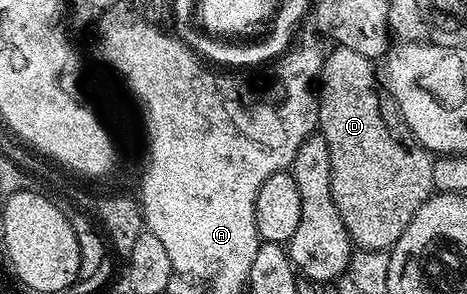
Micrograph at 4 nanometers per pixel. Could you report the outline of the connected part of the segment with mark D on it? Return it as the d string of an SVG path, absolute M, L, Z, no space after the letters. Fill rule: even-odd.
M336 46L333 47L333 49L332 53L328 52L327 55L323 57L323 64L318 77L318 99L320 102L318 132L319 135L326 138L326 146L330 150L330 170L332 171L330 174L330 190L332 191L334 206L338 208L338 214L346 226L348 236L352 239L352 243L357 249L366 252L388 250L398 242L398 238L402 238L402 230L406 230L406 226L410 226L410 218L414 218L414 214L418 214L420 207L428 201L429 196L433 195L432 166L434 160L429 153L425 152L424 149L419 146L407 148L407 146L388 129L388 124L384 121L383 114L380 113L380 92L382 96L382 88L378 83L377 65L373 63L373 61L367 60L362 54L358 54L349 48Z

